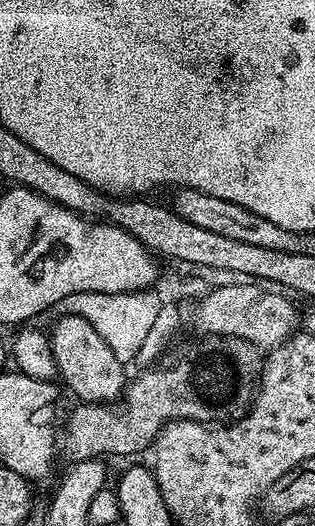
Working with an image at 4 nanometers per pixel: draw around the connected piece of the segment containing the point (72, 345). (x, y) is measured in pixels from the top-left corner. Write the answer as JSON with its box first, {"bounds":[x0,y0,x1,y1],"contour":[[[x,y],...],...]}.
{"bounds":[49,313,128,403],"contour":[[[63,313],[63,316],[49,327],[51,348],[55,351],[55,364],[58,374],[76,391],[83,401],[106,403],[112,397],[122,396],[128,382],[125,364],[105,345],[105,337],[89,325],[85,317],[72,313]]]}

